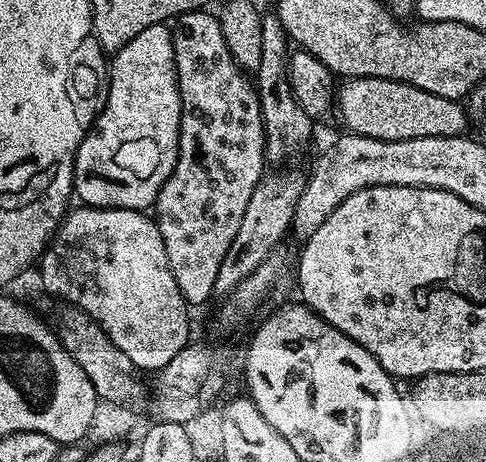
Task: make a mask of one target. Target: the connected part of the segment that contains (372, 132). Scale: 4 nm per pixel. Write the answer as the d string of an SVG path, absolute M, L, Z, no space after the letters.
M366 77L365 79L349 78L344 88L338 91L338 115L345 123L347 130L353 135L365 135L371 139L382 141L406 141L418 137L454 137L461 134L469 126L468 112L455 99L438 97L434 93L426 93L426 89L418 89L409 83L393 79Z

